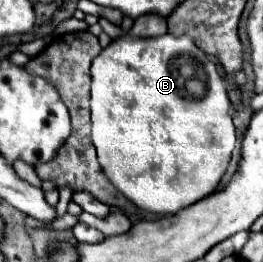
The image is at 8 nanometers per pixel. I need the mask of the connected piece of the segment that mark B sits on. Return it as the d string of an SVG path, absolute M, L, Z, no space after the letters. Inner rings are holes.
M122 35L118 39L114 39L108 47L102 49L102 53L98 53L98 57L94 59L90 67L91 74L91 91L90 91L90 112L91 112L91 139L94 141L94 147L98 151L98 163L104 169L104 173L110 177L110 181L118 187L118 191L122 191L134 205L138 205L140 209L148 211L148 213L176 213L200 199L204 199L206 195L210 195L216 185L220 183L228 163L230 163L230 155L236 143L236 133L234 133L234 123L232 123L232 105L226 93L226 85L224 79L218 73L216 63L212 63L208 59L208 55L194 45L192 37L188 35L160 35L160 37L134 37L134 35Z

